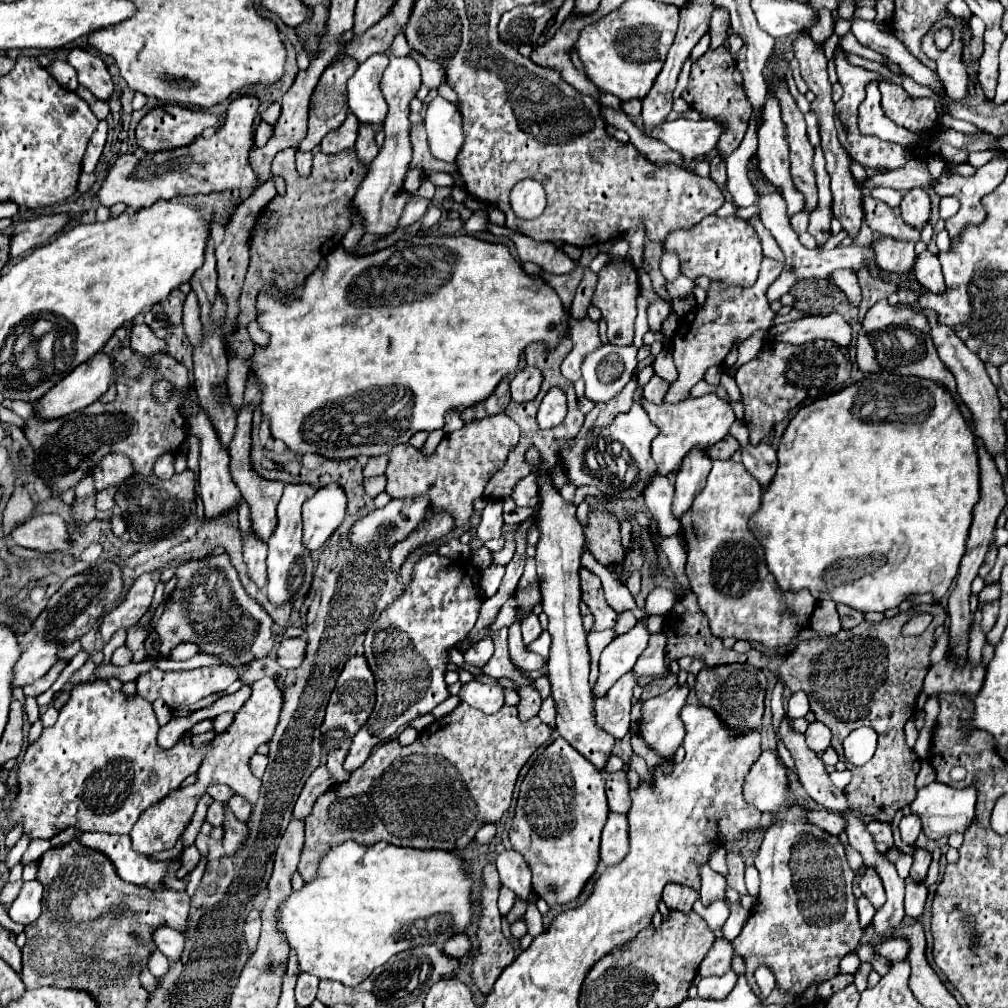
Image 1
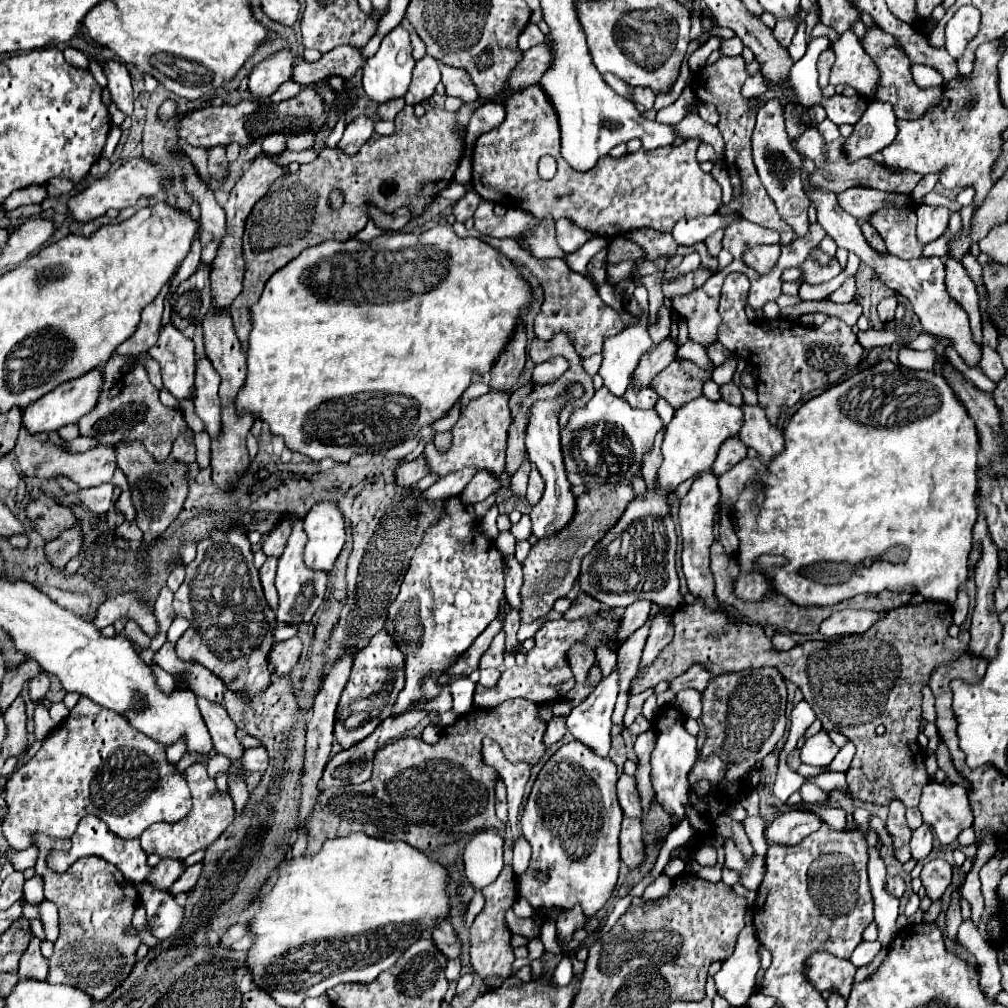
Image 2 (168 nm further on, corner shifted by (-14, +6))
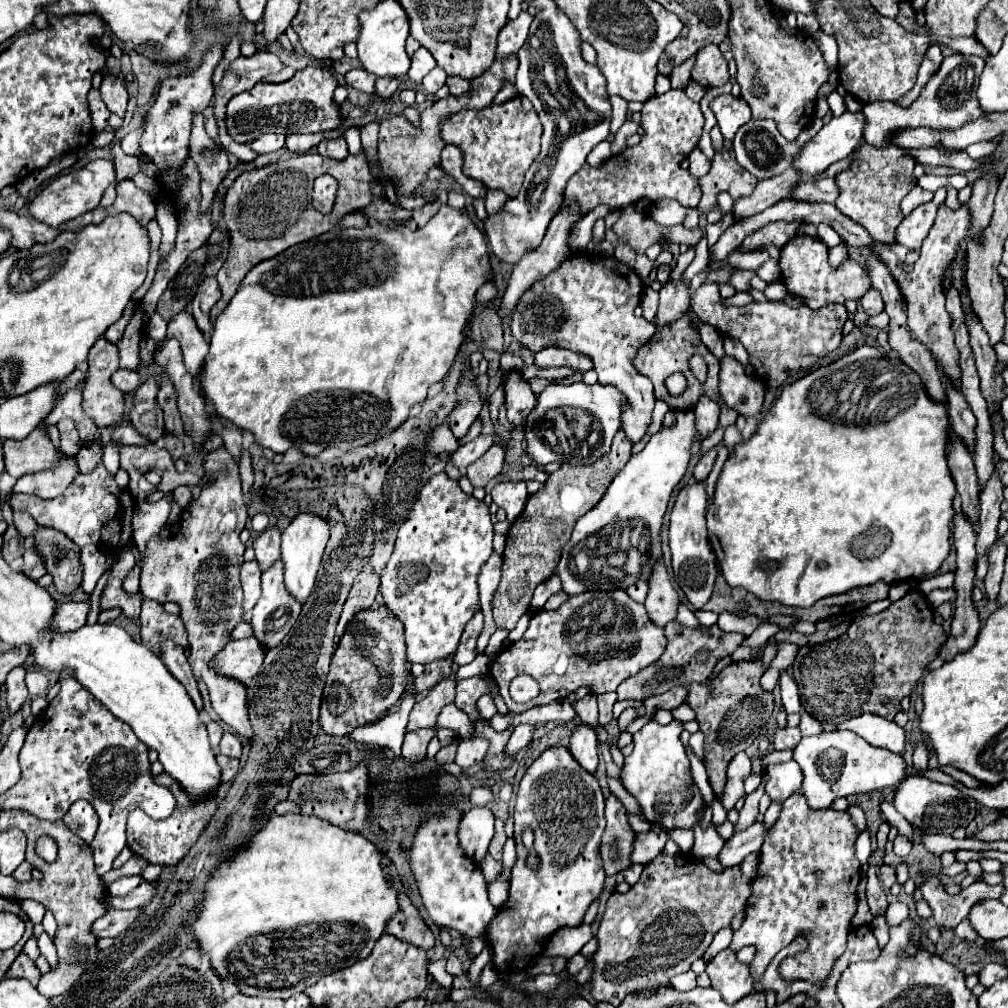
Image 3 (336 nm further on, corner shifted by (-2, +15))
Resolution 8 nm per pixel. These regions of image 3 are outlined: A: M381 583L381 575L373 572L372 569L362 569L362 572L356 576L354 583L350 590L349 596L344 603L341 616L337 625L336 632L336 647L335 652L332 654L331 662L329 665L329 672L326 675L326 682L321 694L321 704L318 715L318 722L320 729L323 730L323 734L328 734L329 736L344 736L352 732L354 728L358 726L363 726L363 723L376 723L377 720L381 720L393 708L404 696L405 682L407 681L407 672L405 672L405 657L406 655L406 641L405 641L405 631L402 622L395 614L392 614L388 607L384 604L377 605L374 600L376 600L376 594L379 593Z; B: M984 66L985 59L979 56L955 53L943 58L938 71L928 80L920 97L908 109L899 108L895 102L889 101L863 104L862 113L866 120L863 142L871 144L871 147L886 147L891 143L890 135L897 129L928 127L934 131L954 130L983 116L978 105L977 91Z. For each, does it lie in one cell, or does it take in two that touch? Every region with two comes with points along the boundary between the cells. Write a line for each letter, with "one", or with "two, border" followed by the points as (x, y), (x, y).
A: two, border (375, 604), (362, 608), (346, 624), (345, 629), (337, 640)
B: one

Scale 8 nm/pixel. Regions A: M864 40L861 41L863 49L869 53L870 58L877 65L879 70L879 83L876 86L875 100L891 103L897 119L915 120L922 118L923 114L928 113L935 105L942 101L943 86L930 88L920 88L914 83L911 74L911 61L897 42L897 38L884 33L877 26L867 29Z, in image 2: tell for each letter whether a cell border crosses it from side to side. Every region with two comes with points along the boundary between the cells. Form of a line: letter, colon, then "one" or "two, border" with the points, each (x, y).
A: one

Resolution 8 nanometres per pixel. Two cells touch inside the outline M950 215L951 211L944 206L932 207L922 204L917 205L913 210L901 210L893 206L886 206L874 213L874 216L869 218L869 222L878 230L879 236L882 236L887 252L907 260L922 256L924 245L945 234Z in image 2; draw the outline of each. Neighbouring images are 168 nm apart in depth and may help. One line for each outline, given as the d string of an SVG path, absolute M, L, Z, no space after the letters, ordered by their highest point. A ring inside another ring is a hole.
M922 204L917 205L914 210L917 217L917 236L920 243L927 245L930 241L945 234L951 215L951 211L947 207L932 207L928 204Z
M886 206L874 213L869 222L882 236L886 250L900 259L914 259L922 256L924 244L917 236L915 210L901 210Z

